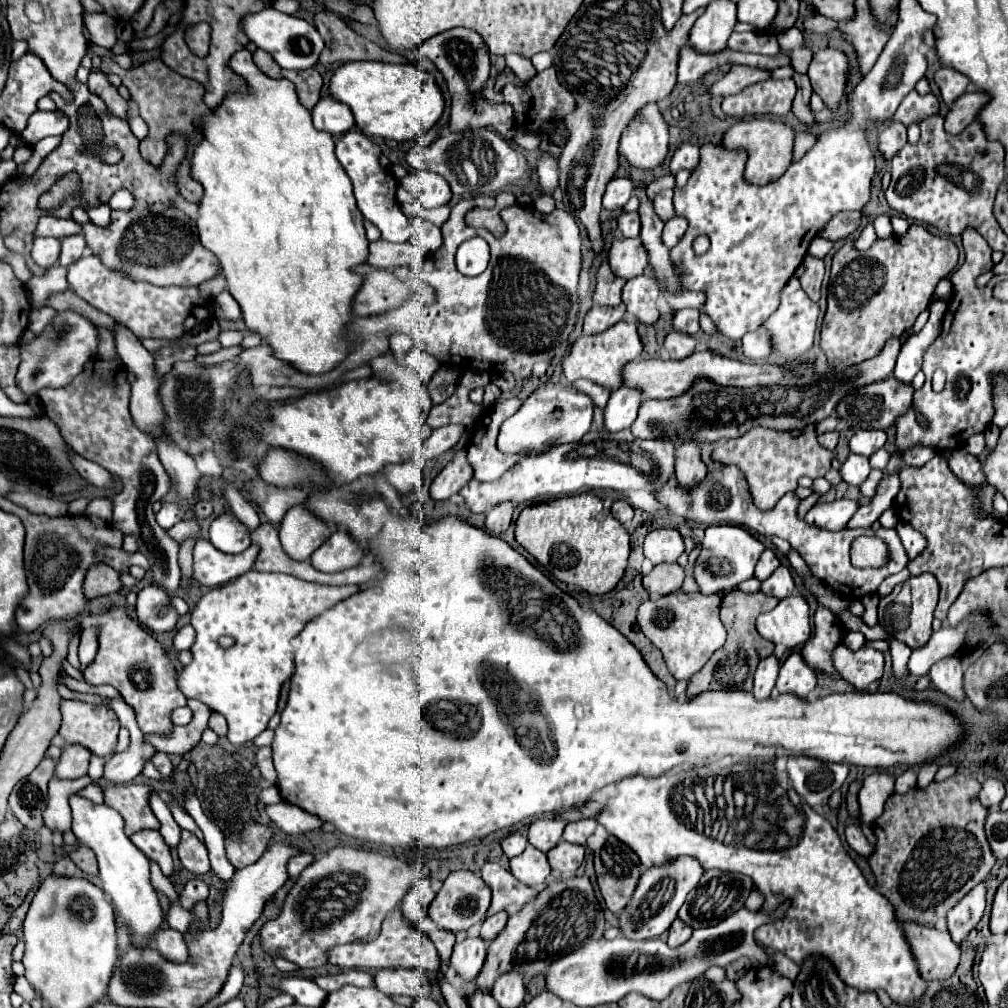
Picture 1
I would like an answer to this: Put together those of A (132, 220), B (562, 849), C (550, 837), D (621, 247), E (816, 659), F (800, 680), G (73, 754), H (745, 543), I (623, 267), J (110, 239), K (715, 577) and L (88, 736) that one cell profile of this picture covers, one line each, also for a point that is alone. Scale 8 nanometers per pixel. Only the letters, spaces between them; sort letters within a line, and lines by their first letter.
A J
B
C
D I
E
F
G
H K
L

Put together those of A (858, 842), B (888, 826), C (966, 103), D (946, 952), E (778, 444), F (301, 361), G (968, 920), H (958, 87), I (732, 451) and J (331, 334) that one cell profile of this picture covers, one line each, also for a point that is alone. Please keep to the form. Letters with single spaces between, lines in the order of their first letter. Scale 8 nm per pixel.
A
B
C
D
E I
F J
G
H

